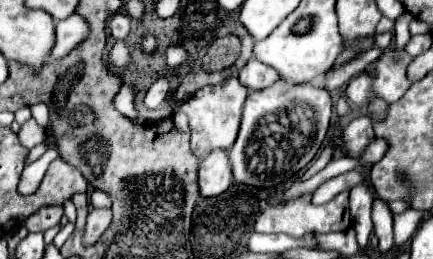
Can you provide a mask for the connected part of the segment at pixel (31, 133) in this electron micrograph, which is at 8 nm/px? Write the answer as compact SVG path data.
M34 119L26 121L26 123L22 125L20 133L18 133L20 143L22 143L24 147L28 147L28 149L36 147L38 143L44 143L44 141L46 141L46 137L48 137L46 129L42 129L42 127L40 127L40 125L38 125Z

